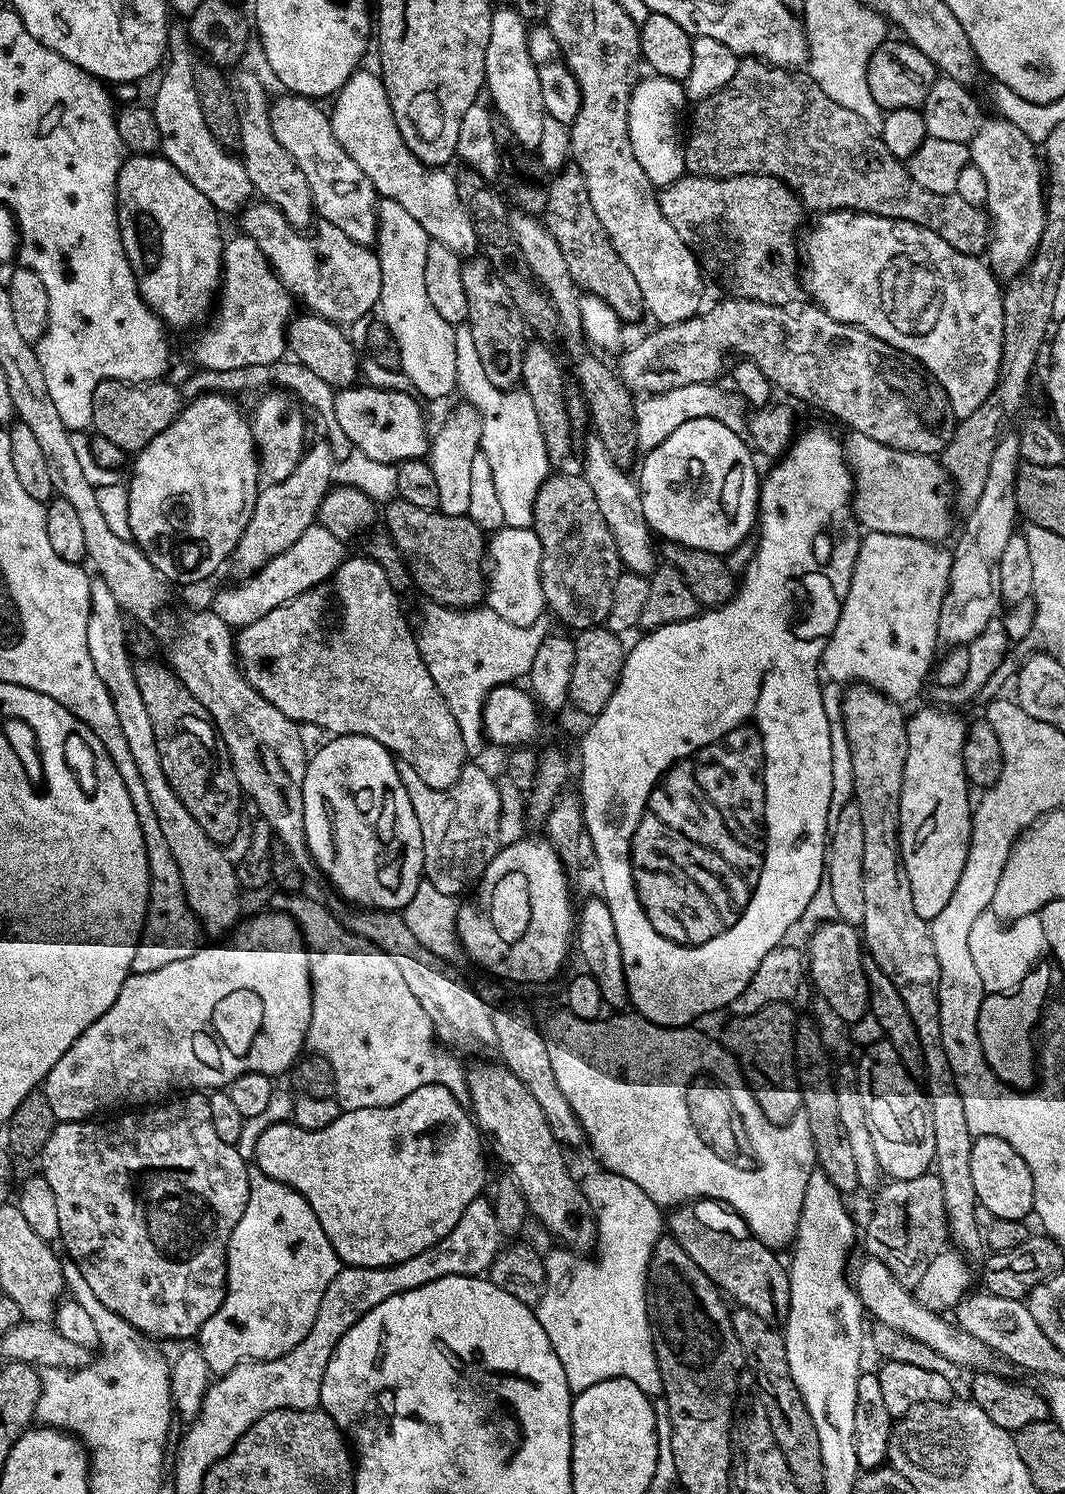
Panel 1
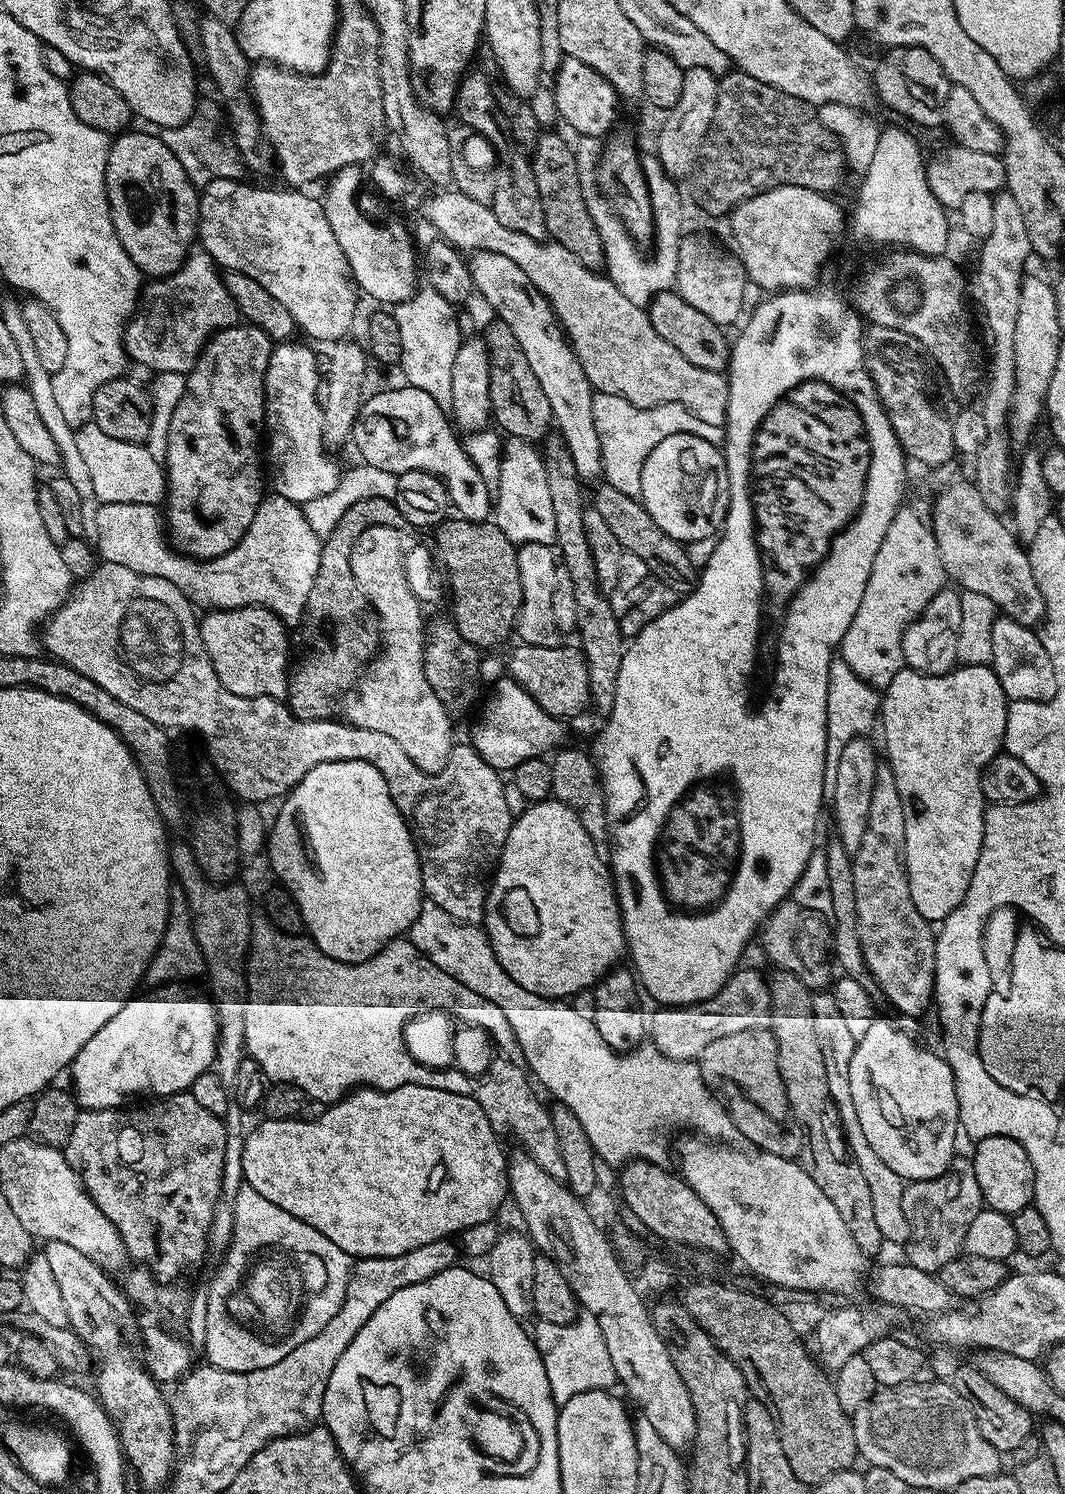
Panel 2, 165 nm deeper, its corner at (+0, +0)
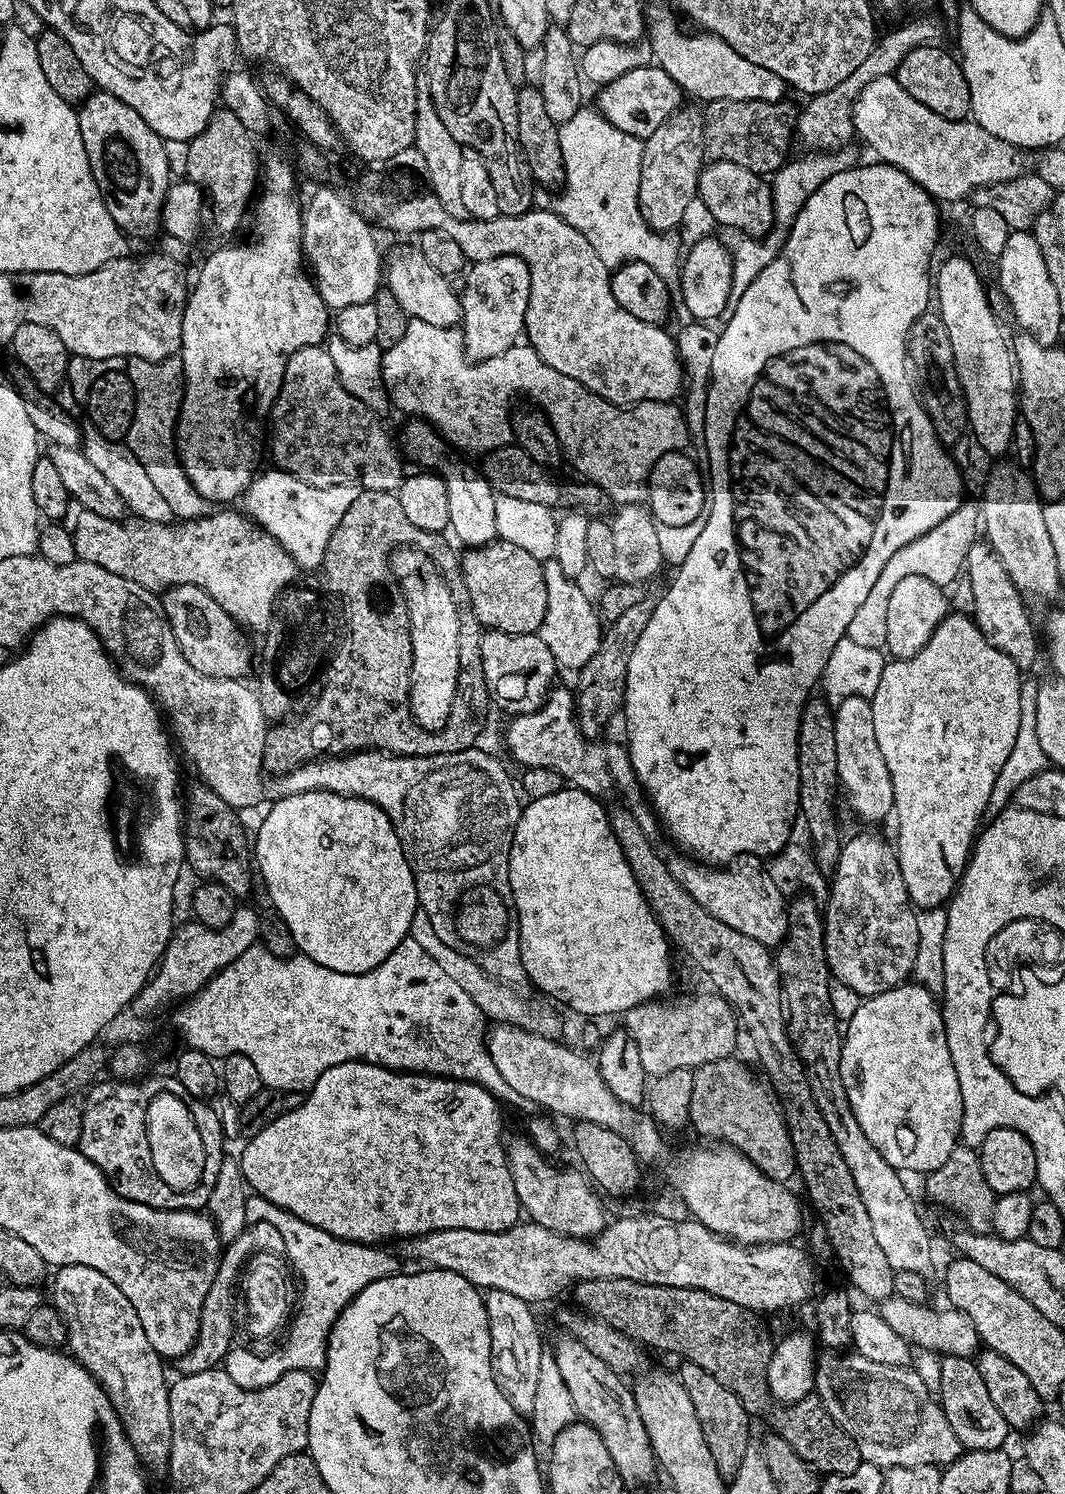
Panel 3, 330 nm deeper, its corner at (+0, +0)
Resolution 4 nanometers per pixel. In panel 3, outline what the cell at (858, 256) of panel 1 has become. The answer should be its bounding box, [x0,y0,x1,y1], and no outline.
[698,160,774,237]

